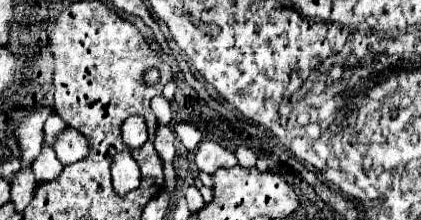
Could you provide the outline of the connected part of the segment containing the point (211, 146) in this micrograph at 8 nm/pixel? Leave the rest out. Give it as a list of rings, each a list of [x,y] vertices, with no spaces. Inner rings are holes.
[[[205,141],[195,153],[195,163],[199,169],[221,169],[237,165],[237,157],[231,151],[223,149],[219,143]]]

